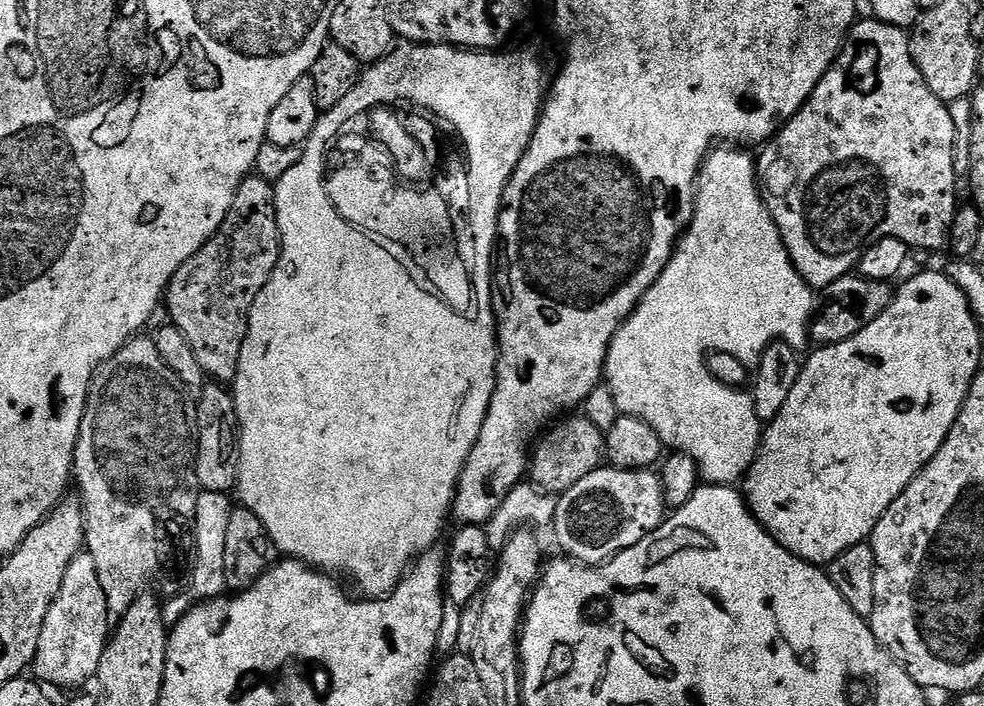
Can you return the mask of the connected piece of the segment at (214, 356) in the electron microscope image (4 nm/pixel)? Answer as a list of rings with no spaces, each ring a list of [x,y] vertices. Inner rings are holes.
[[[255,174],[247,176],[234,194],[234,206],[216,233],[176,271],[168,283],[166,308],[171,327],[182,330],[182,334],[194,350],[198,364],[202,366],[205,377],[221,386],[233,383],[238,374],[238,358],[242,354],[242,342],[246,342],[250,310],[262,294],[262,286],[270,282],[270,274],[280,261],[280,227],[276,217],[276,190],[271,180],[263,180]]]

